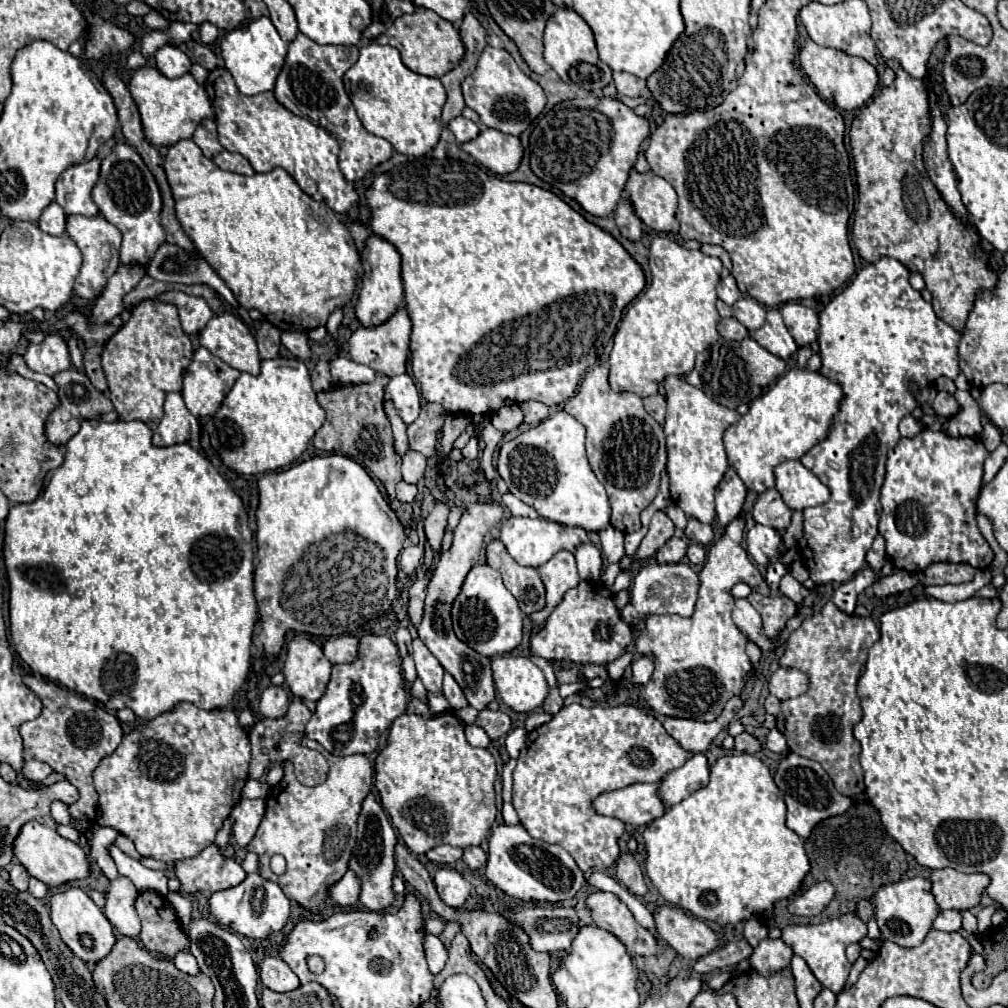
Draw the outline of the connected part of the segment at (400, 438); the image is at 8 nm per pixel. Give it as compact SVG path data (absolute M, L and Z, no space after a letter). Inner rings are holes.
M385 399L385 413L387 413L387 417L389 417L389 421L391 421L391 427L393 427L395 451L397 451L399 455L403 455L403 453L407 451L407 447L409 447L409 443L407 443L407 431L405 431L407 427L405 427L405 423L397 417L391 399Z

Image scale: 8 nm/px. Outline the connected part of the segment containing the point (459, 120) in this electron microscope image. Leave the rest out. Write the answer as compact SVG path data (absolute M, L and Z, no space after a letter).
M463 115L455 117L447 127L453 131L457 143L467 143L467 141L471 141L471 139L475 139L479 135L479 127L473 121L465 119Z

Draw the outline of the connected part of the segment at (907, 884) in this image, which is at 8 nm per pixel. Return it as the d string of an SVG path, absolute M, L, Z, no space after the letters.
M921 877L879 887L871 903L875 905L875 921L881 929L883 939L889 939L903 947L917 947L925 939L933 919L937 917L937 903L931 893L931 883L929 879L921 879Z

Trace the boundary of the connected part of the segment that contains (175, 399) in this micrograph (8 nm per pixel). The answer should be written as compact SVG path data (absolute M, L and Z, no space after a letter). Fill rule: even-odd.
M169 393L165 397L165 415L153 433L153 445L167 447L187 443L200 450L200 434L200 424L185 407L181 393Z

